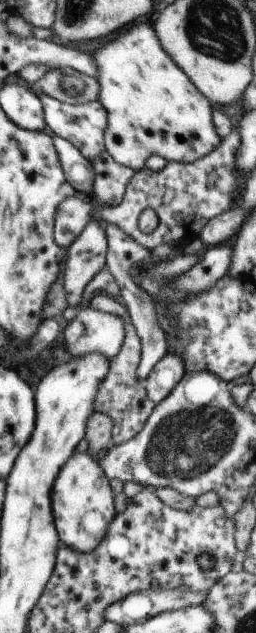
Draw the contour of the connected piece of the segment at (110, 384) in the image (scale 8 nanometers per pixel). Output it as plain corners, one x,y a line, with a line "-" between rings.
107,294
95,296
91,300
91,308
119,317
125,327
125,338
122,347
119,354
111,359
108,375
106,379
102,380
94,402
95,411
108,414
113,421
112,445
120,445
130,441
143,430
146,420
152,414
156,404
146,397
144,381
140,383
137,380
137,369
141,360
141,341
128,310
123,305
115,305
114,298
110,298

